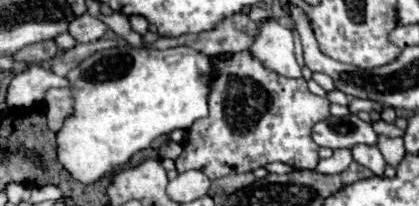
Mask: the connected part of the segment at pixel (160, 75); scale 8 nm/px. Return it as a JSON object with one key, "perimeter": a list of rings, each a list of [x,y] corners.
{"perimeter":[[[122,45],[94,53],[66,77],[74,95],[74,115],[58,131],[58,161],[76,181],[94,183],[118,165],[128,163],[136,151],[146,149],[158,135],[168,135],[174,129],[190,129],[194,121],[208,117],[208,95],[216,79],[216,65],[212,57],[186,45],[164,51]]]}

